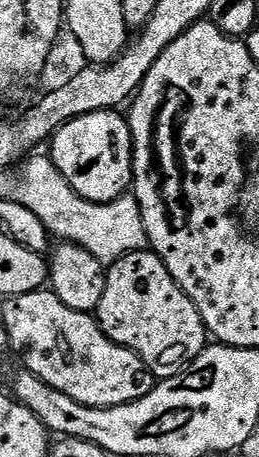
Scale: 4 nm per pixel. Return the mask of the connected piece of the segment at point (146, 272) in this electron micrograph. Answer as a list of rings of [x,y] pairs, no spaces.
[[[132,250],[110,264],[107,280],[102,280],[99,305],[93,315],[97,327],[116,347],[126,349],[138,362],[148,367],[155,377],[170,377],[188,362],[191,331],[179,312],[179,303],[171,296],[173,287],[163,264],[150,250]]]

